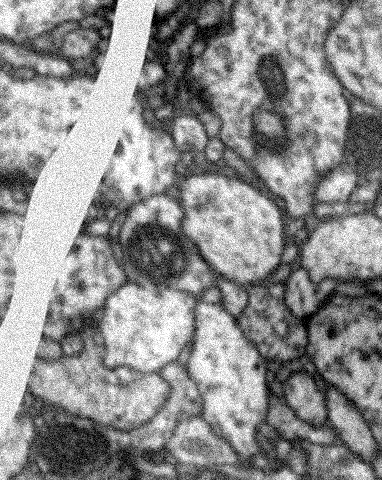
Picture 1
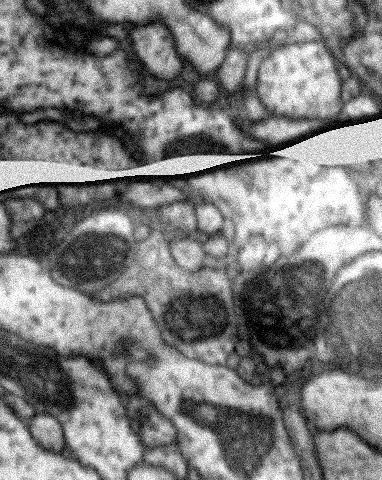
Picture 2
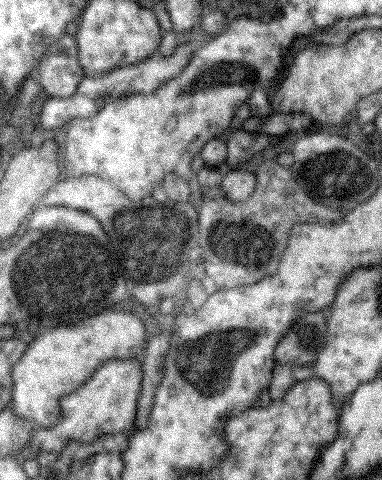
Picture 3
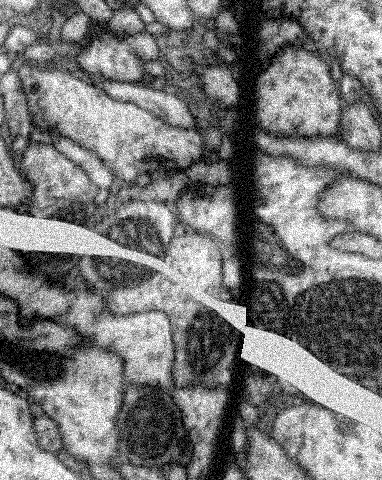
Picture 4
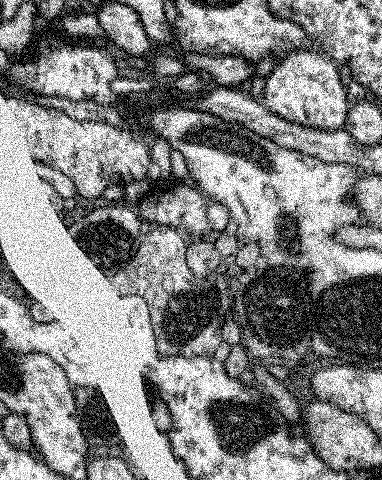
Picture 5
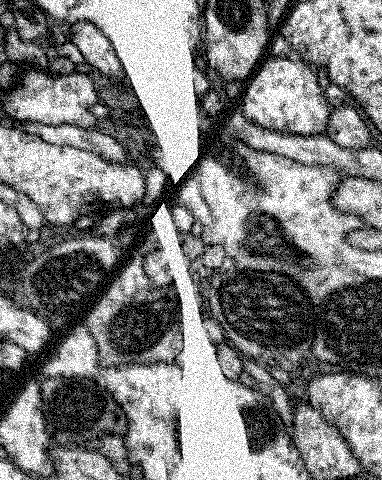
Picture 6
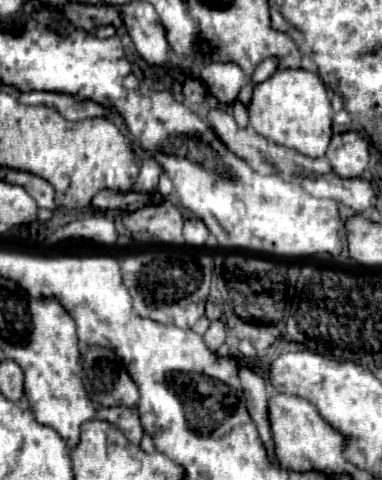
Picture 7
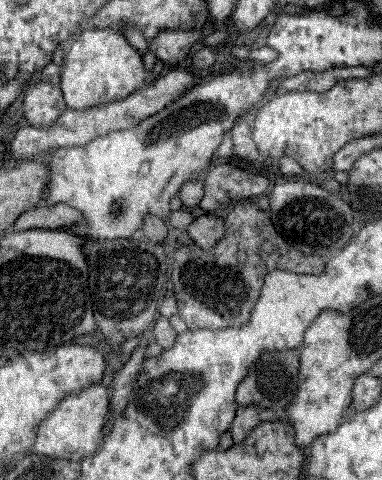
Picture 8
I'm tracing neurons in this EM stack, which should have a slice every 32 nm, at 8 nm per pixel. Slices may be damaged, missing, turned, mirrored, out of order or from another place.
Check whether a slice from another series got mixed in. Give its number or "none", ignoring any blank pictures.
1

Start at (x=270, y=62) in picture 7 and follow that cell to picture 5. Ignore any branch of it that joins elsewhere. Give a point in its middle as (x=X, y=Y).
(x=266, y=66)

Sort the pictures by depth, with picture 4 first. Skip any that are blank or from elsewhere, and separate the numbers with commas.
4, 6, 5, 8, 7, 3, 2

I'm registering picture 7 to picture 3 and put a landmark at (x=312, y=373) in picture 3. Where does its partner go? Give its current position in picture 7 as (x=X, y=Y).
(x=101, y=415)

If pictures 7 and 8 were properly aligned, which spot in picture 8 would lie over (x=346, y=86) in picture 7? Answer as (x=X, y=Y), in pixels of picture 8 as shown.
(x=49, y=40)

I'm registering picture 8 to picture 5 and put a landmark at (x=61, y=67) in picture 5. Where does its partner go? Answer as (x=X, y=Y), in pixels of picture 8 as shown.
(x=337, y=38)

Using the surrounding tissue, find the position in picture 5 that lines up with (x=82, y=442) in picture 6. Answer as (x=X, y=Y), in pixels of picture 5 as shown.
(x=107, y=448)

